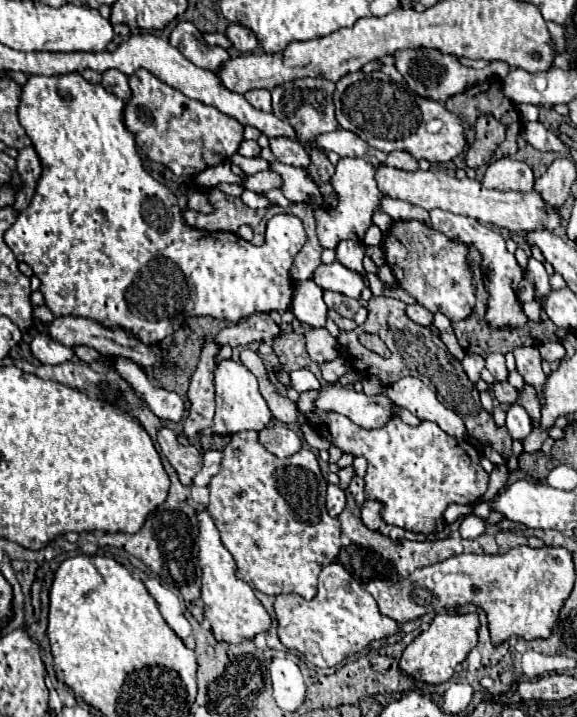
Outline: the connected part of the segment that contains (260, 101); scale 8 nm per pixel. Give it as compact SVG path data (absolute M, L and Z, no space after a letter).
M254 89L254 91L244 93L244 97L248 99L248 103L250 103L254 109L260 109L260 111L264 111L264 113L270 113L270 111L272 111L270 91L266 91L266 89Z

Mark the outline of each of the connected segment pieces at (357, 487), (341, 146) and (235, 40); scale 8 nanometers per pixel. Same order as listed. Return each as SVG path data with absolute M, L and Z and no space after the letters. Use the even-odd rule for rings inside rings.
M354 476L348 487L348 492L354 497L356 504L360 507L366 500L363 478Z
M338 129L334 133L324 133L314 141L316 147L322 147L326 151L334 151L340 157L362 157L374 165L382 165L386 161L386 153L372 149L366 141L356 137L350 131Z
M230 23L224 31L224 35L232 41L232 45L238 49L238 51L244 51L244 53L250 53L250 51L256 51L260 47L256 35L242 27L242 25L236 25L236 23Z

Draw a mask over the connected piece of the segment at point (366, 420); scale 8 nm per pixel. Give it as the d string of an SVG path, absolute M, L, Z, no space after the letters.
M328 385L320 389L316 407L322 411L342 413L364 429L384 427L394 417L390 415L390 399L384 393L368 397L364 393L344 389L340 385Z

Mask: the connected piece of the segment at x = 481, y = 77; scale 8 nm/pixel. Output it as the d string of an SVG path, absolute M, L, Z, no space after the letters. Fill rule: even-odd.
M404 49L404 51L394 53L394 57L396 57L396 69L402 73L408 87L414 93L418 93L420 97L428 97L434 101L446 101L490 77L499 76L499 79L502 80L511 71L510 66L503 61L492 61L488 63L488 67L476 71L476 69L460 65L456 57L444 55L434 49Z

